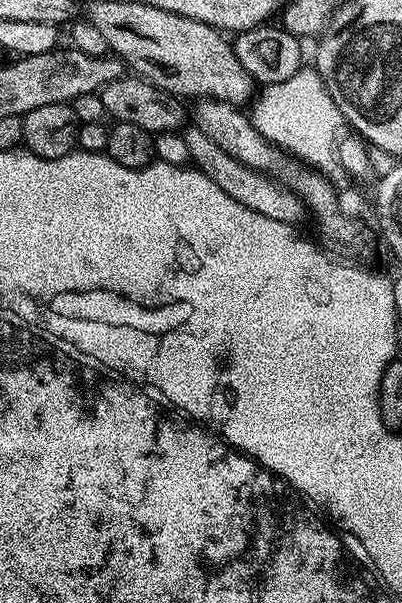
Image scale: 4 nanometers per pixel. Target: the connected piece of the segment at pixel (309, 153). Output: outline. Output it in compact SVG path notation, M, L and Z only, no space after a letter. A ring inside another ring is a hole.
M303 67L295 71L291 79L283 79L283 83L264 86L252 104L251 120L253 126L278 149L294 158L302 157L306 166L317 171L338 168L335 146L341 125L343 129L343 118L316 68Z

